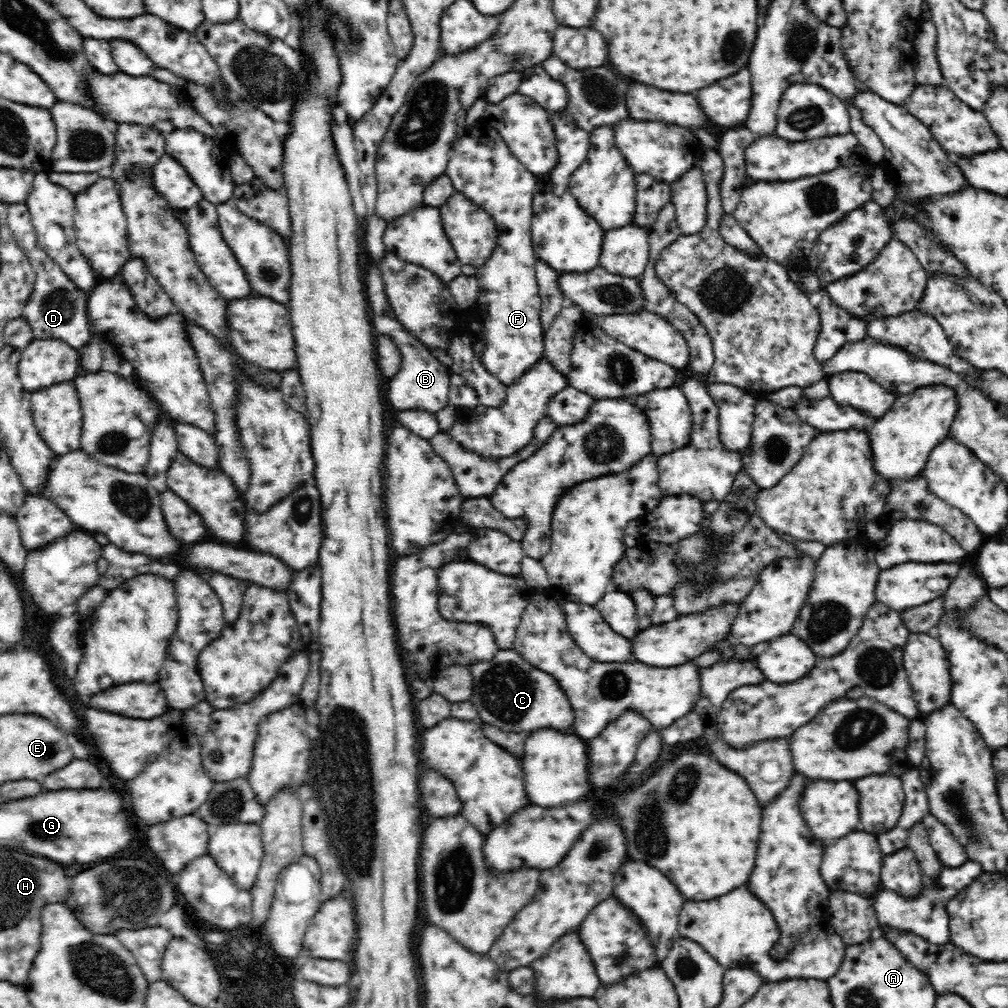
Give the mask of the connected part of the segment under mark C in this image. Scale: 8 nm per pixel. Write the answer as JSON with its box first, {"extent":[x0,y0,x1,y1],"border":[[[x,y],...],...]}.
{"extent":[469,648,574,735],"border":[[[499,648],[491,661],[474,663],[469,669],[474,683],[474,694],[470,701],[476,707],[480,722],[502,728],[504,732],[526,735],[542,729],[563,733],[572,731],[574,713],[556,679],[532,667],[514,648]]]}

